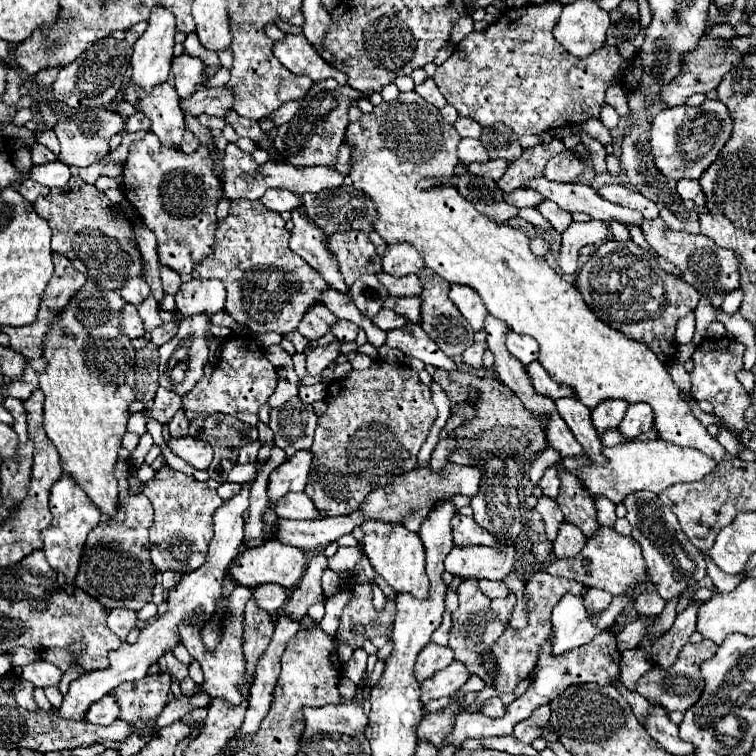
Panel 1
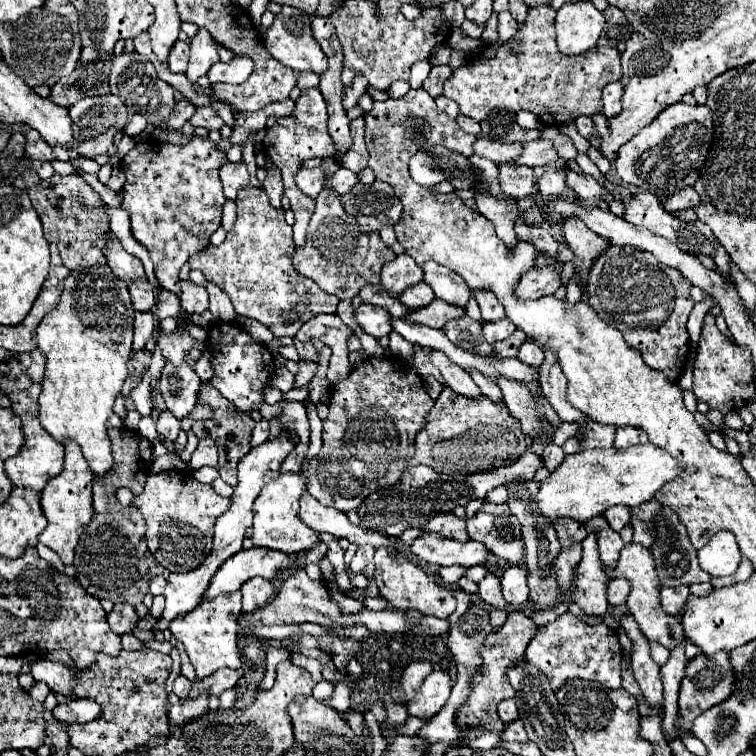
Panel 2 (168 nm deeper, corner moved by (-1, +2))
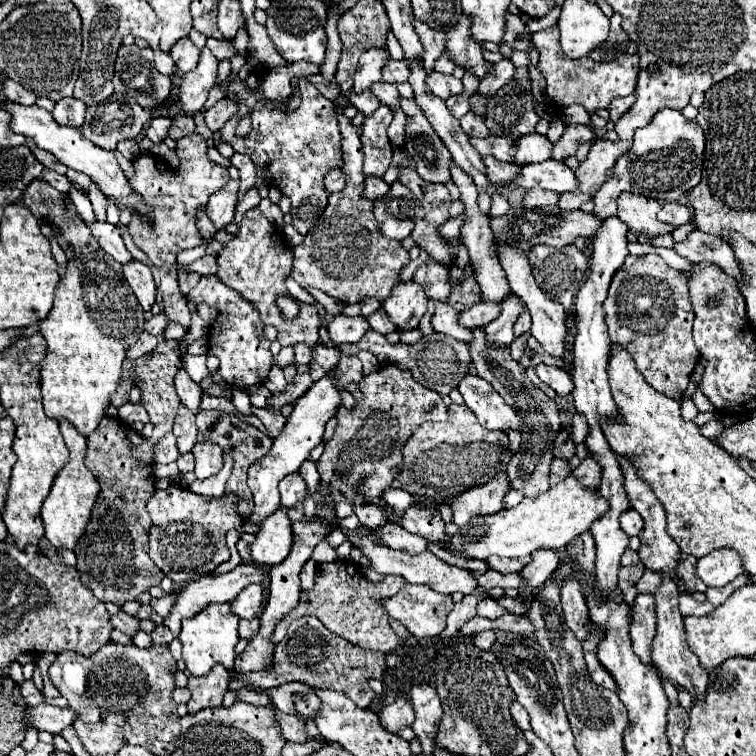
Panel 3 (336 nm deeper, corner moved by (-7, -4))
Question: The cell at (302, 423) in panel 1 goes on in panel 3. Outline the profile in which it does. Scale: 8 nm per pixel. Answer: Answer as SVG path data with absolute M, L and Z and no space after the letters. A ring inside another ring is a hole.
M290 474L290 476L282 478L280 496L282 496L282 506L284 508L294 508L306 496L306 482L304 482L304 478L300 474Z

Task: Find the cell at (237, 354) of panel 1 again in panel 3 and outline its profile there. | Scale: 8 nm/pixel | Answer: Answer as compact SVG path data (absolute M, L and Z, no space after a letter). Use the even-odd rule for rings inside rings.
M202 276L192 292L198 294L200 302L206 302L218 310L218 318L208 330L208 354L220 358L218 372L222 380L236 388L260 384L268 376L274 358L270 354L270 340L264 336L264 324L258 310L254 310L254 304L244 300L240 292L224 286L216 276Z

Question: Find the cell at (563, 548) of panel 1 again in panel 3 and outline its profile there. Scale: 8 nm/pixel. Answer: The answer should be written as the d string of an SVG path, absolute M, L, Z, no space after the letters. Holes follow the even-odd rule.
M568 578L562 582L562 612L568 628L574 632L574 636L582 642L588 636L588 606L584 600L582 584L576 578Z

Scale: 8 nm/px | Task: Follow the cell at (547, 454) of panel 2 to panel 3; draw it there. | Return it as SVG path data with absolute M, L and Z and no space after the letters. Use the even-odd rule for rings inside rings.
M562 426L560 434L558 434L556 440L554 440L554 456L556 456L556 458L566 458L566 460L570 460L570 458L574 456L574 452L576 452L576 446L574 446L574 442L572 442L566 426Z

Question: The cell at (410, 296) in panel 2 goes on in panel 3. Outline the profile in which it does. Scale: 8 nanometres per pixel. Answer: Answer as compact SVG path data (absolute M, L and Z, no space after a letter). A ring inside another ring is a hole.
M436 302L436 312L432 316L432 328L440 334L448 334L456 340L464 340L464 342L470 342L474 336L472 336L472 330L468 328L462 328L458 324L458 316L460 312L454 310L450 304L446 302Z

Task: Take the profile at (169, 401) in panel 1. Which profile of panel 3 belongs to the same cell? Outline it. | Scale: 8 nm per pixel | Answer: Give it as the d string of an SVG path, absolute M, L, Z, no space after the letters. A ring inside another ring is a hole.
M172 432L164 434L156 444L154 444L154 462L156 464L170 464L178 460L176 452L176 438Z

